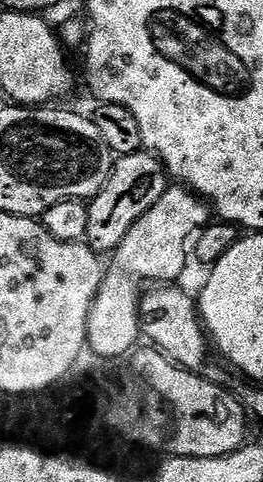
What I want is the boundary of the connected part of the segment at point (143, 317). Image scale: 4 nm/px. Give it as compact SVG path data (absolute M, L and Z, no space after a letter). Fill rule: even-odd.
M159 285L144 294L139 305L139 326L146 342L163 352L163 356L179 367L196 373L202 372L207 363L209 339L203 320L199 318L196 300L191 299L179 285Z

